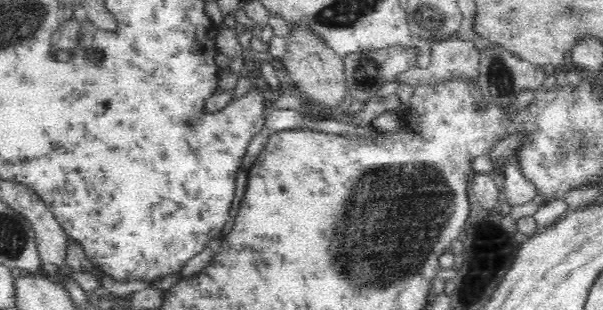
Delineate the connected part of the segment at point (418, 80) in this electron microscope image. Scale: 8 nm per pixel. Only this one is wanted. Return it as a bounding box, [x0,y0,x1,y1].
[398,37,480,89]

